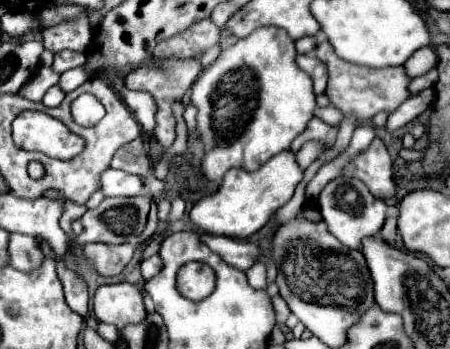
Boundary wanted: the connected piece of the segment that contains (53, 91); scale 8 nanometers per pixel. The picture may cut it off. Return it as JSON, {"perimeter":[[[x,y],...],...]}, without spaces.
{"perimeter":[[[55,84],[55,86],[51,86],[47,92],[45,92],[45,96],[43,96],[43,104],[45,106],[59,106],[61,102],[63,102],[63,98],[65,98],[65,92],[61,90],[61,86],[59,84]]]}

